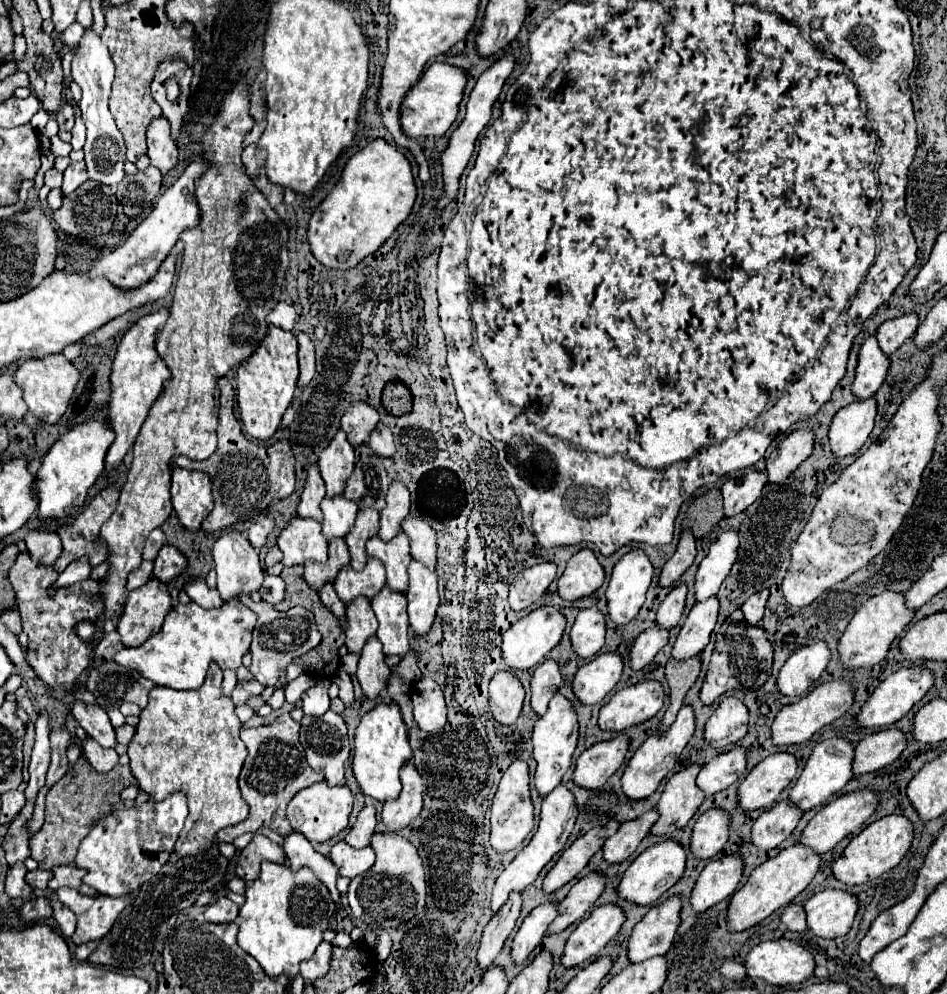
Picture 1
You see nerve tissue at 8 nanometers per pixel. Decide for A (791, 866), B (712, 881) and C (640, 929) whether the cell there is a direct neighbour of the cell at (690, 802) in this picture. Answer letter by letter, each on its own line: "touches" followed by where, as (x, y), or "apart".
A: apart
B: apart
C: apart

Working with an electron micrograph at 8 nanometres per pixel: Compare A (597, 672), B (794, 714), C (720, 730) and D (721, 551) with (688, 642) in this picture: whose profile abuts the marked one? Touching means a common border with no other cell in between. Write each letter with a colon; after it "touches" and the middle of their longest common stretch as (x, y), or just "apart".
A: apart
B: apart
C: apart
D: touches (705, 600)

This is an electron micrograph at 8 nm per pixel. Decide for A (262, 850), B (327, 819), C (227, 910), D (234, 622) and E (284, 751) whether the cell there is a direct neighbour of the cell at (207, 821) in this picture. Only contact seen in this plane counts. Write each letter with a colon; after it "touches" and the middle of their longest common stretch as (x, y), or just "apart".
A: apart
B: apart
C: apart
D: touches (200, 685)
E: touches (238, 787)

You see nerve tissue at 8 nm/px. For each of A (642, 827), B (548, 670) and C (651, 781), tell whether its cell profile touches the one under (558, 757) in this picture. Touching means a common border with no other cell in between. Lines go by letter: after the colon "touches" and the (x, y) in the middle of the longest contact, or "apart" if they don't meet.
A: apart
B: touches (548, 703)
C: apart

